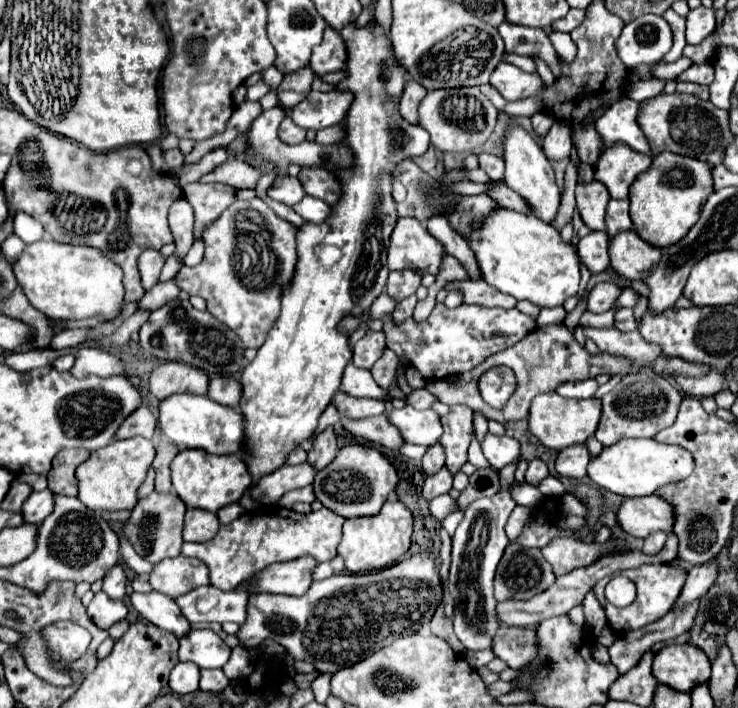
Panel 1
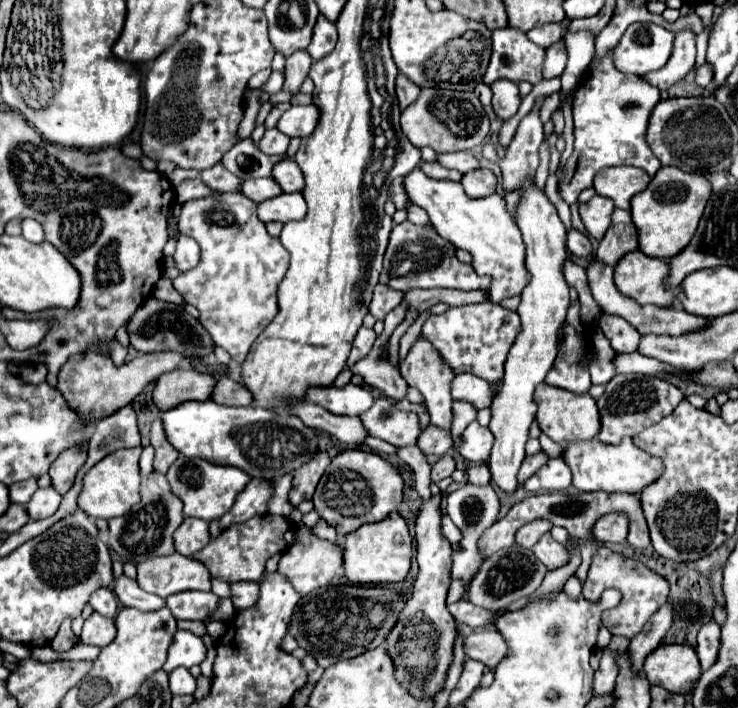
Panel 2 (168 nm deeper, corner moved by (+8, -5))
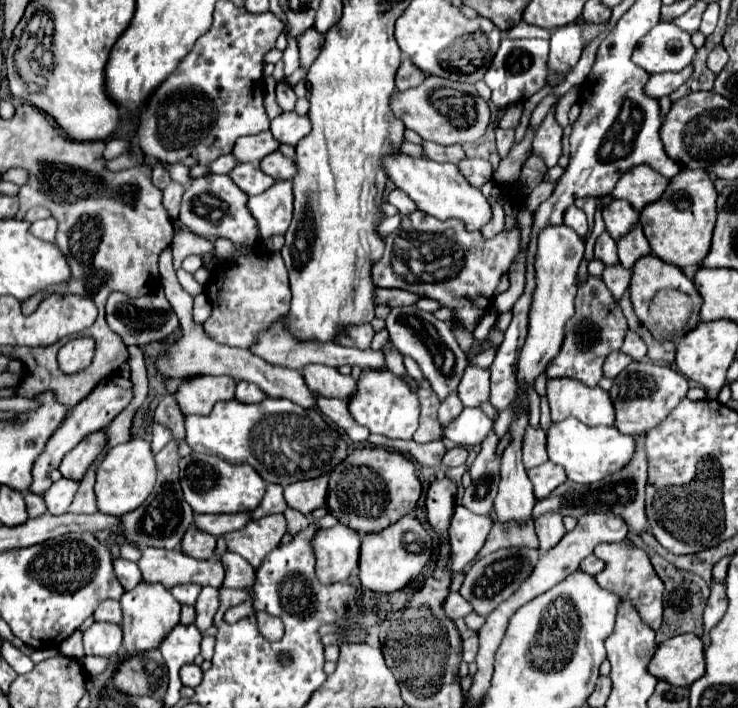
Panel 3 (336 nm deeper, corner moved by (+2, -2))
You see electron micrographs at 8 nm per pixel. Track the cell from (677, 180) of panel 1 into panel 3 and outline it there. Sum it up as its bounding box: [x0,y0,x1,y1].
[640,170,716,266]

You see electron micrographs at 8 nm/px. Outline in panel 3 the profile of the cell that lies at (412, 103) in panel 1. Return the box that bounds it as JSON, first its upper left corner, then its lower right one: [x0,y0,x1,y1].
[396,60,424,90]

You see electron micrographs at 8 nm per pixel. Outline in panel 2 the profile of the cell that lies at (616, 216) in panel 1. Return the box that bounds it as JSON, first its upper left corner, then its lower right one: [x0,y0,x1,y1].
[596,209,638,265]

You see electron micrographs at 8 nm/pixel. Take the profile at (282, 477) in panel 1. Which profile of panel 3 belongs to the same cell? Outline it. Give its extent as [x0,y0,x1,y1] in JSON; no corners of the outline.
[196,512,250,536]

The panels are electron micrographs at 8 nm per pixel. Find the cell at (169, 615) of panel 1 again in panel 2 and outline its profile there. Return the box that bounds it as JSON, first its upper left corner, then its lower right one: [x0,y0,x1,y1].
[114,575,166,611]

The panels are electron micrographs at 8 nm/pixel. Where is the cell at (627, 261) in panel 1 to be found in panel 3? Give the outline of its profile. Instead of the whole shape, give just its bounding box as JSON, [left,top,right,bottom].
[630,254,702,340]

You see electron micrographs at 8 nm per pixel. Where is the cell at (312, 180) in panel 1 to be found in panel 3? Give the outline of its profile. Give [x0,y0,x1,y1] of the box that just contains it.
[260,152,298,180]

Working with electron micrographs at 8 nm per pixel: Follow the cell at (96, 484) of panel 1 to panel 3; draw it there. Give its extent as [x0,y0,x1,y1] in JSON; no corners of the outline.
[96,438,156,516]

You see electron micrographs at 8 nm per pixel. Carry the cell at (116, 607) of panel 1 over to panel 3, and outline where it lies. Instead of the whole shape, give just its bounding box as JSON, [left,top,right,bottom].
[84,622,122,656]

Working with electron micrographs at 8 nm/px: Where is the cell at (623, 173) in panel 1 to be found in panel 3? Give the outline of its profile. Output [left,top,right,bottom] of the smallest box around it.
[610,166,668,210]

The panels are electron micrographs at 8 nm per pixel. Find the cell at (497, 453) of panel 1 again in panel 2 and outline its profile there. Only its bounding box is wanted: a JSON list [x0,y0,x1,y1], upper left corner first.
[460,421,494,463]

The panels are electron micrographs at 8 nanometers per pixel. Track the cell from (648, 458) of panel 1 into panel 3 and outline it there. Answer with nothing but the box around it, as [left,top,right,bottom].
[548,418,636,484]

